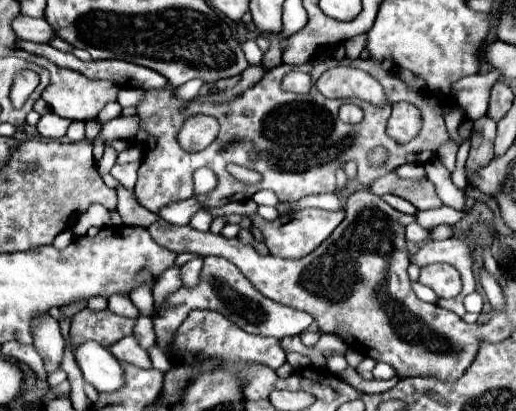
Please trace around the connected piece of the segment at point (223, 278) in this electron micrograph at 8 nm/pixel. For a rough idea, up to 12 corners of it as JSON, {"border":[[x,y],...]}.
{"border":[[204,258],[200,284],[167,296],[153,327],[174,352],[194,308],[258,336],[296,336],[310,314],[256,292],[232,262]]}

